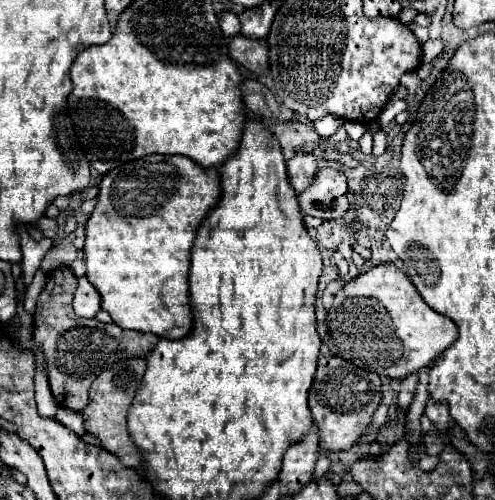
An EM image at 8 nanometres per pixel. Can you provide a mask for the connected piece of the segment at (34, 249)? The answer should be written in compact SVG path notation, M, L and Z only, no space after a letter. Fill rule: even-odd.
M19 224L18 228L21 238L21 251L23 251L23 279L25 279L25 285L29 285L35 271L39 269L39 263L41 263L43 255L53 247L53 241L49 237L43 237L41 241L35 241L28 235L24 224Z

